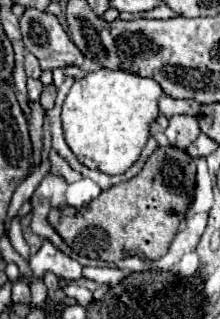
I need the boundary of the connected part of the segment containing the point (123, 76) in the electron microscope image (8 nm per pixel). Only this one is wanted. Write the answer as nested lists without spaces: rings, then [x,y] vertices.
[[[98,69],[76,79],[64,101],[62,125],[66,141],[78,161],[108,175],[128,171],[148,141],[150,123],[160,115],[158,99],[162,93],[156,81],[128,71]]]

